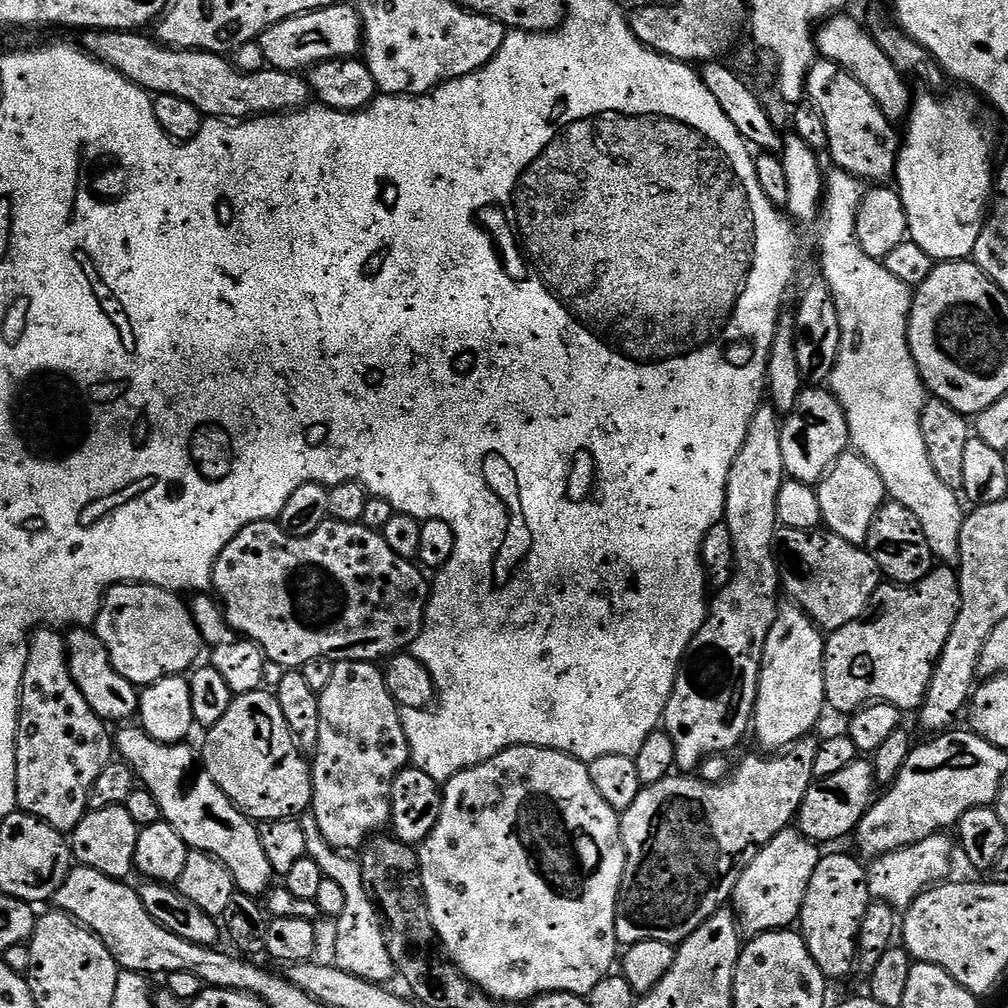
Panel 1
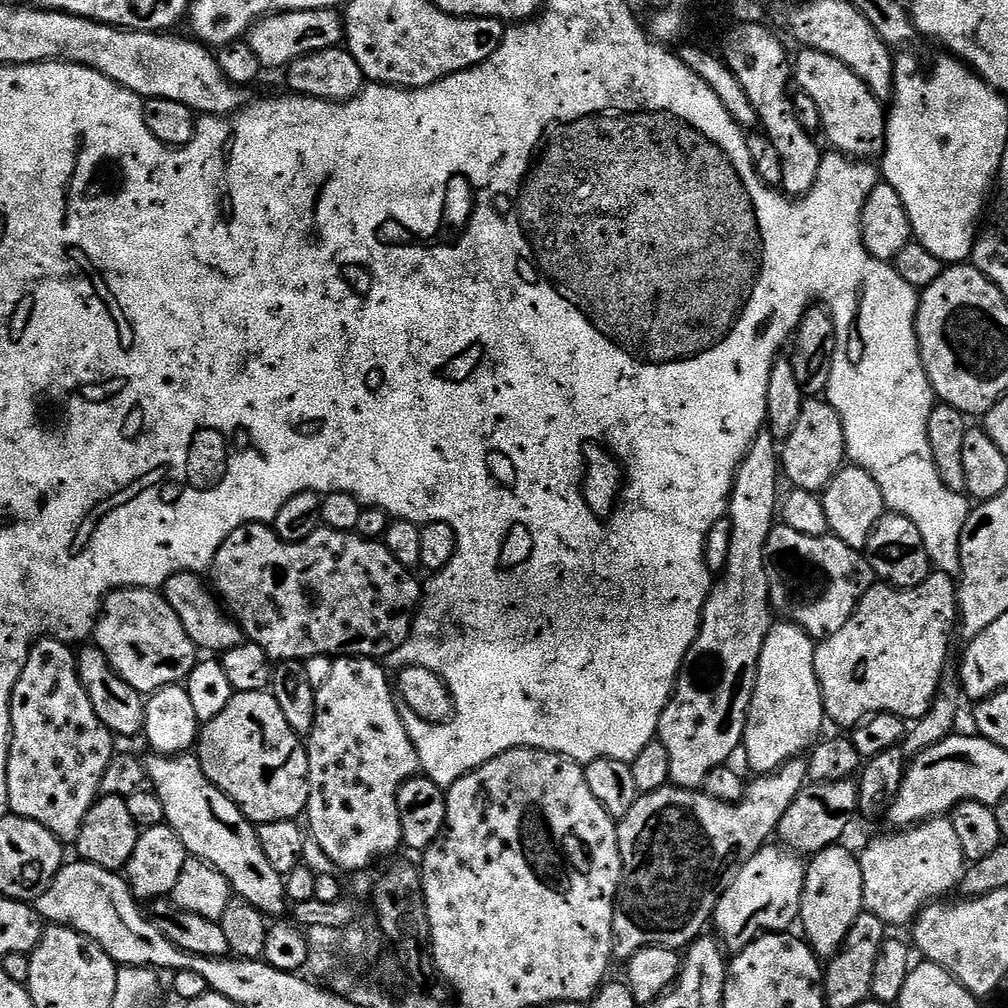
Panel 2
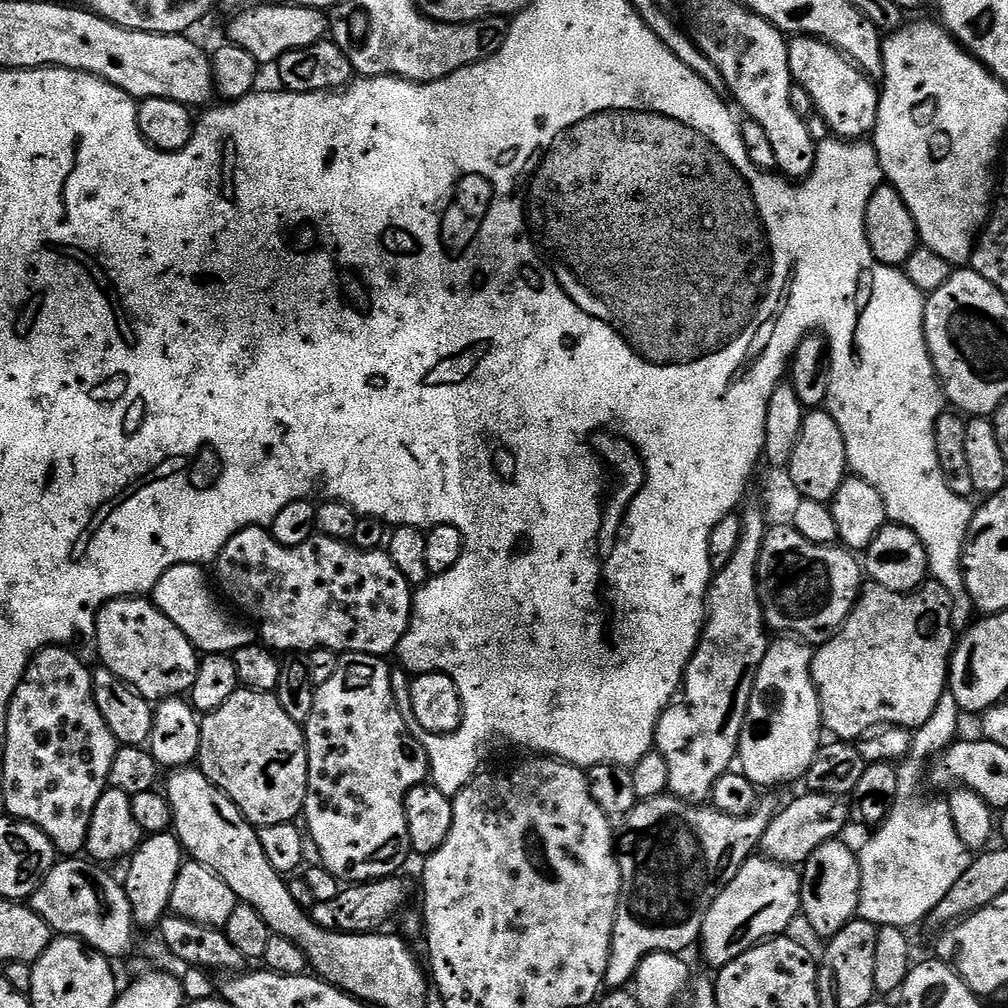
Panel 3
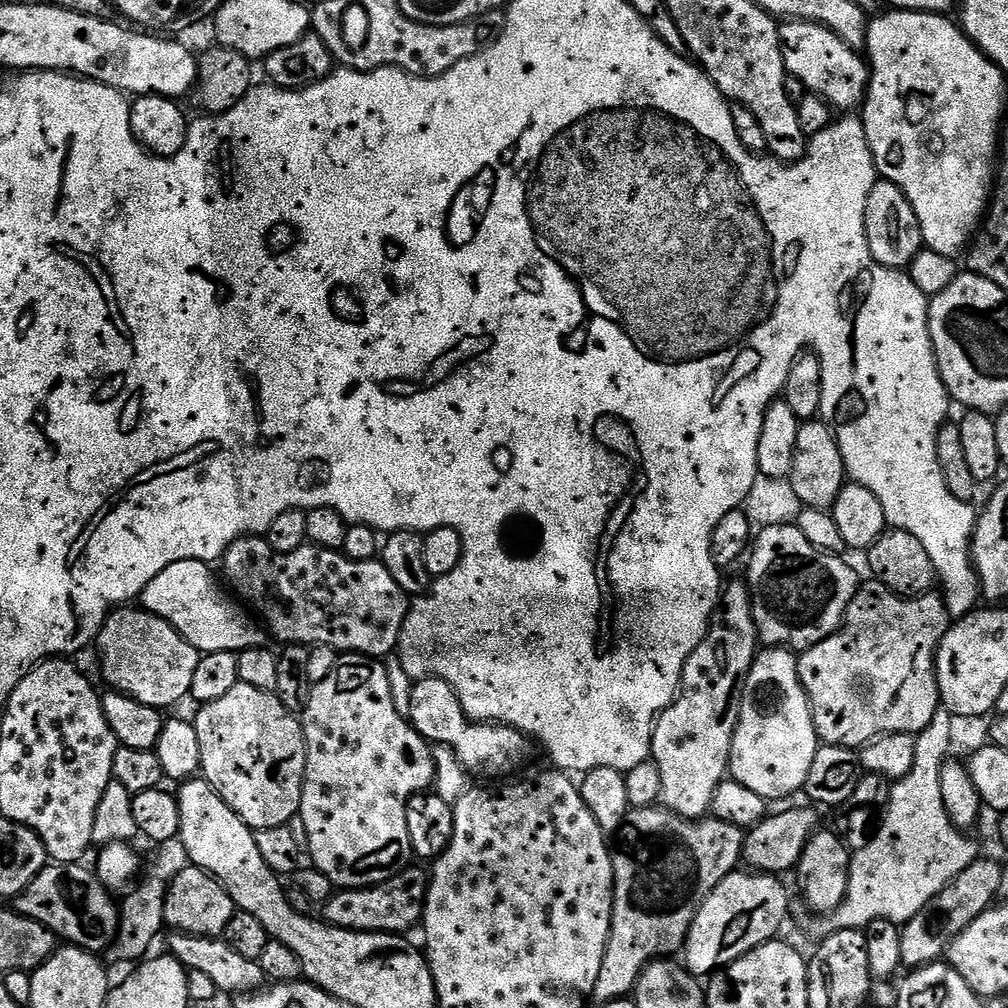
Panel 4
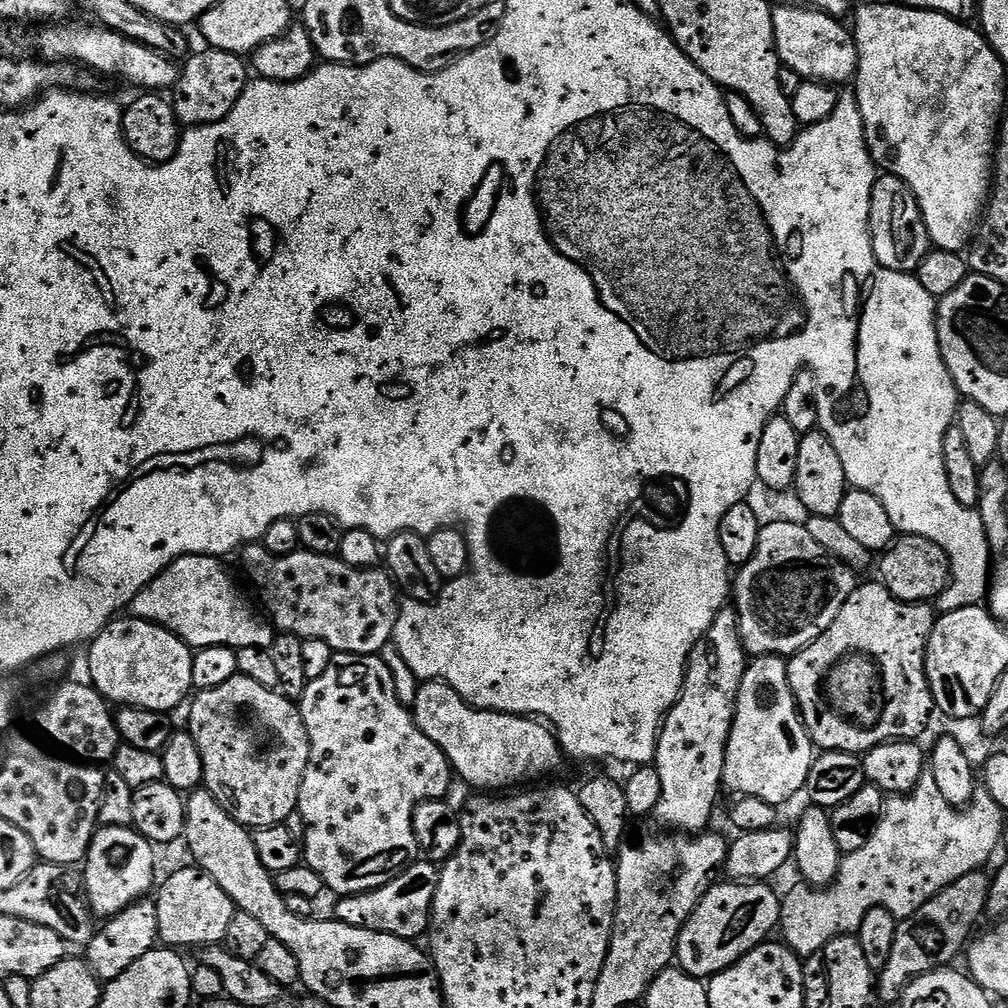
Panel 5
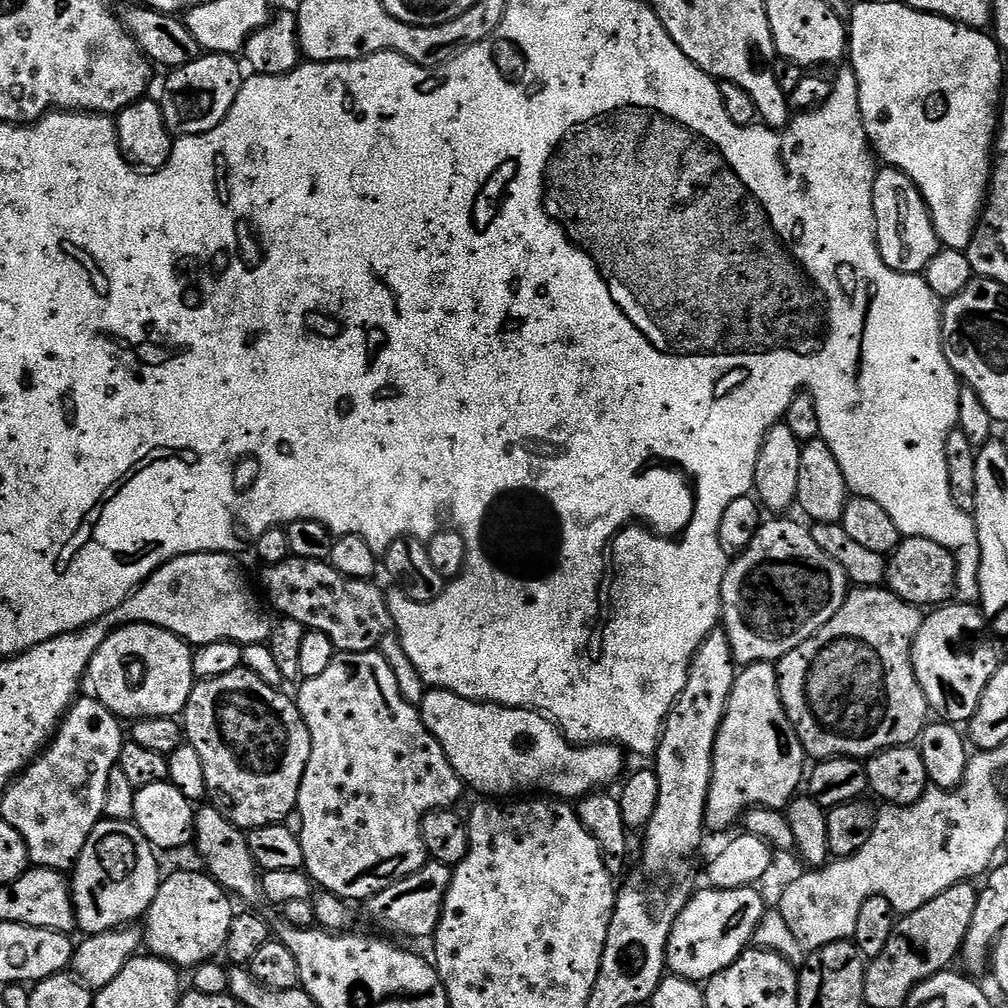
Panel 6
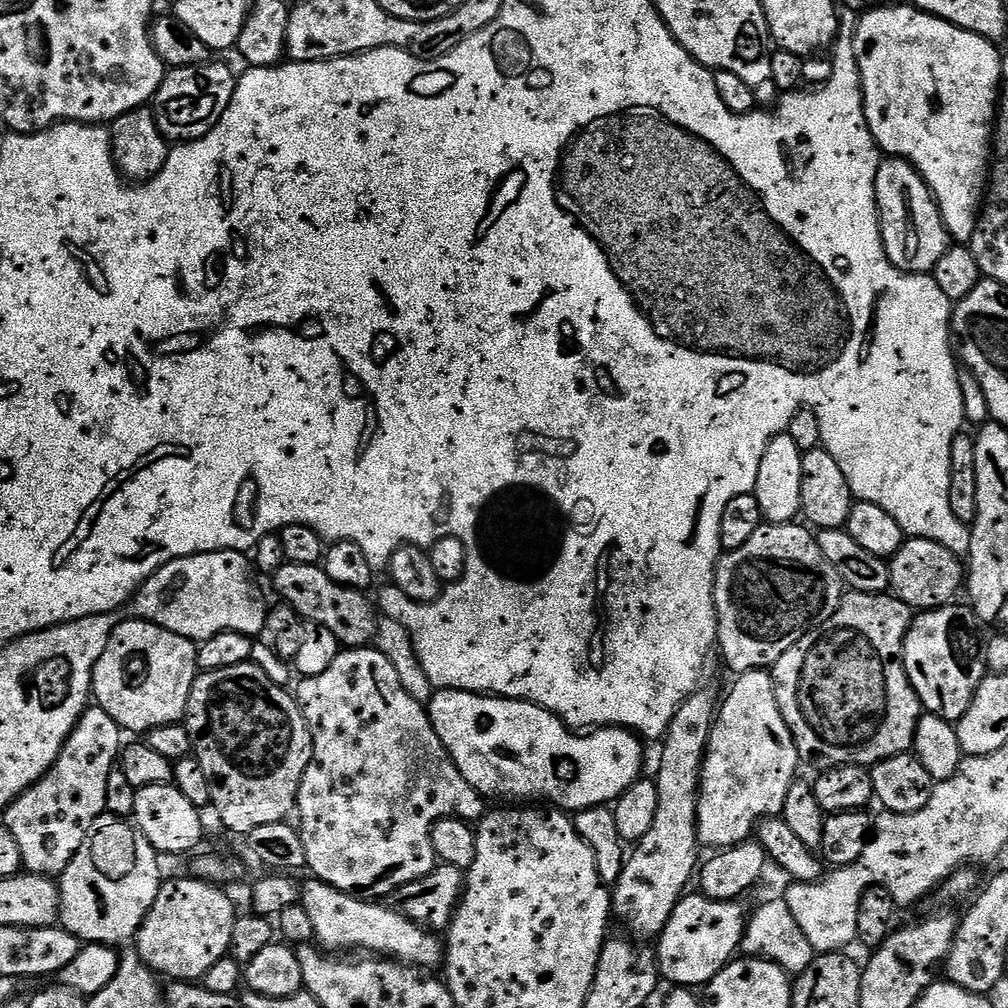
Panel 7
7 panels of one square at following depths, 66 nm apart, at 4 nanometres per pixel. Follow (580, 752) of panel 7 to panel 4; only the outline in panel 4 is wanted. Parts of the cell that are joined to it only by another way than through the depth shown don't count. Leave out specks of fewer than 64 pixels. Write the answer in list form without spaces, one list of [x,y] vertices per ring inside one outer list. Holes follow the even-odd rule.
[[[420,678],[413,683],[407,719],[425,740],[452,751],[472,774],[485,772],[488,776],[500,776],[503,772],[512,772],[519,766],[520,759],[534,749],[533,741],[517,728],[468,719],[456,692],[445,680]]]

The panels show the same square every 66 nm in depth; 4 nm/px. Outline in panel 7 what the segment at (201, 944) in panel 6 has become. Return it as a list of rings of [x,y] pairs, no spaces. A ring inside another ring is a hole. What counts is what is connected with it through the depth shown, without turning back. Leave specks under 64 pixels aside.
[[[165,879],[154,904],[150,907],[141,923],[136,939],[134,951],[140,955],[140,961],[148,967],[157,977],[165,978],[172,982],[200,982],[203,981],[206,970],[214,966],[222,957],[228,955],[230,946],[230,934],[234,934],[234,922],[238,915],[238,909],[232,905],[232,900],[227,896],[223,887],[207,884],[205,880]]]

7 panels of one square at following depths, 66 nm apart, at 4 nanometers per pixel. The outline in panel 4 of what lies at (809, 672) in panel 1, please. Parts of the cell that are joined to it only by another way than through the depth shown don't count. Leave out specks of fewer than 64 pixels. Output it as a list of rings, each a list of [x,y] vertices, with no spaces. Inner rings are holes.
[[[775,646],[757,651],[756,660],[744,683],[740,717],[732,739],[731,779],[742,782],[742,786],[754,790],[754,794],[762,794],[762,798],[766,801],[784,800],[787,796],[792,796],[795,792],[799,793],[803,789],[806,774],[810,774],[810,765],[814,763],[817,747],[818,737],[812,717],[812,707],[806,690],[800,685],[800,661],[797,653]]]

